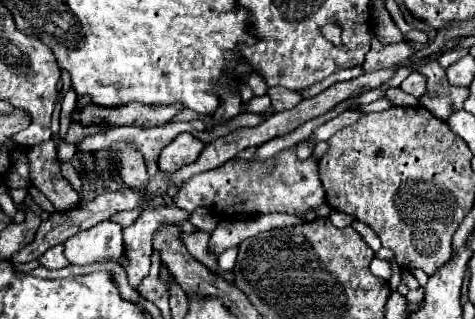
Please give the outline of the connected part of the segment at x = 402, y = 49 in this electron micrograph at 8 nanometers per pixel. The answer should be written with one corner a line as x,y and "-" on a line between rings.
373,34
371,49
369,54
367,54
367,62
365,62
363,66
365,66
367,72
375,72
377,68
385,68
385,66
395,66
395,64
399,64
399,60
409,58
413,52
415,52
415,50
413,50
409,44
405,44
405,42
401,42
401,44
391,44
391,46
383,46
383,44
379,44
379,41

